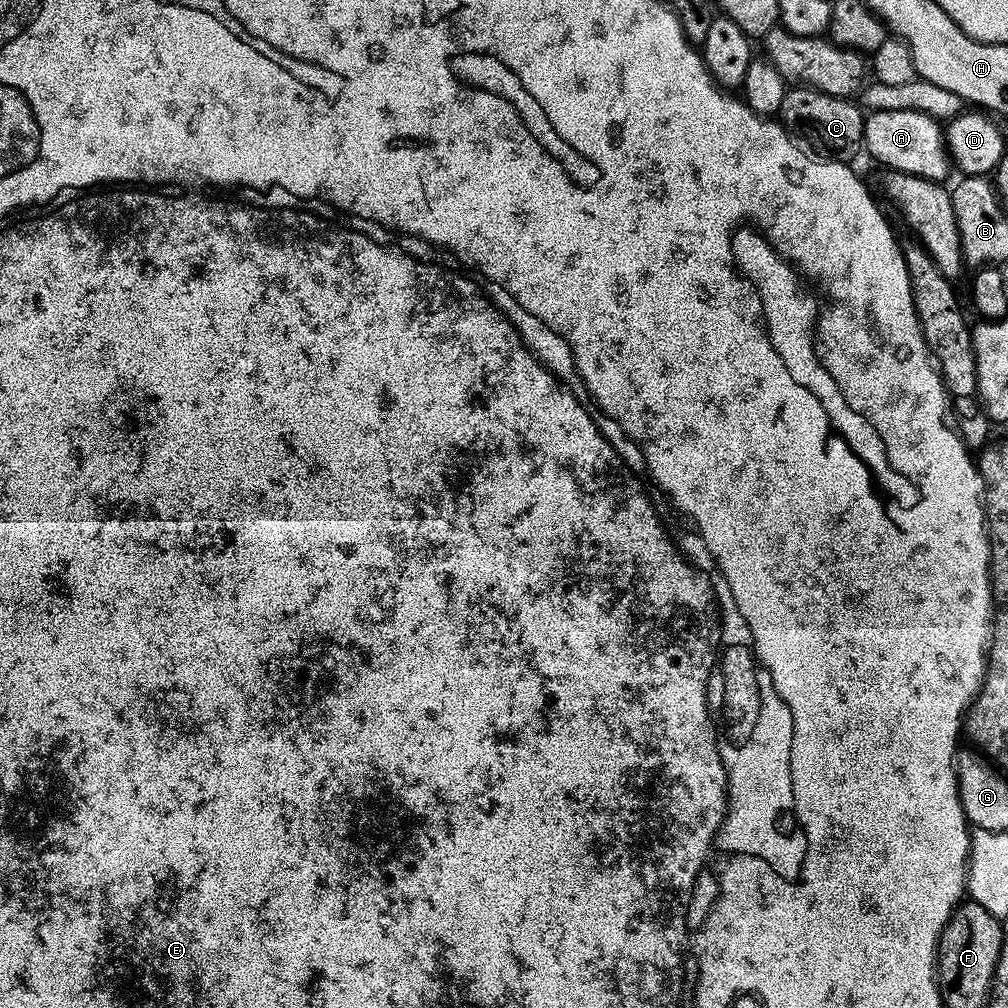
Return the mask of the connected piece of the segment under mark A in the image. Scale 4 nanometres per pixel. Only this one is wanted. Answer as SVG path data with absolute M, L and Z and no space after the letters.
M878 110L877 112L868 112L864 118L863 151L865 153L869 152L878 163L885 164L885 169L894 172L905 172L923 180L947 181L950 157L946 143L946 132L942 127L941 121L934 119L933 116L927 116L914 110Z

